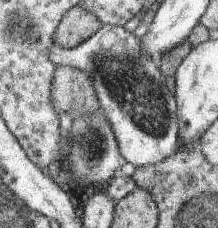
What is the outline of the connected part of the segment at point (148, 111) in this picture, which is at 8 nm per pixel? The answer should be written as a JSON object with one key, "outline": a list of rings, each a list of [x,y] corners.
{"outline":[[[102,25],[102,27],[97,31],[96,35],[89,37],[84,43],[78,45],[75,48],[62,47],[60,44],[54,44],[49,51],[49,56],[51,60],[57,66],[73,66],[84,73],[87,73],[95,85],[95,90],[101,103],[101,107],[105,109],[105,116],[108,118],[110,125],[113,127],[114,135],[117,137],[118,143],[120,145],[121,152],[123,153],[124,159],[130,162],[135,167],[147,166],[157,164],[159,161],[165,160],[170,156],[173,156],[180,149],[179,143],[179,127],[177,124],[177,99],[175,93],[171,90],[171,87],[167,84],[166,73],[162,70],[162,66],[158,65],[144,50],[142,38],[134,35],[133,32],[126,31],[122,26],[115,25]]]}

